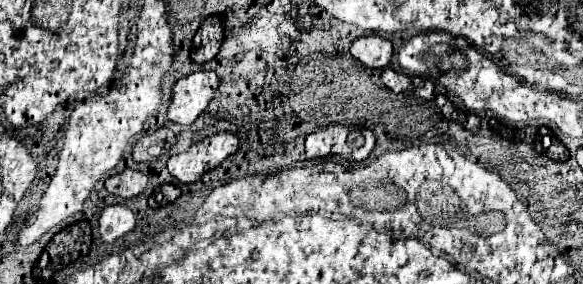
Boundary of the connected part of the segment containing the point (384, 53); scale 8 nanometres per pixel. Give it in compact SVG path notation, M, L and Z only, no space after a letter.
M363 36L351 44L351 54L367 68L385 68L393 56L393 44L381 36Z

